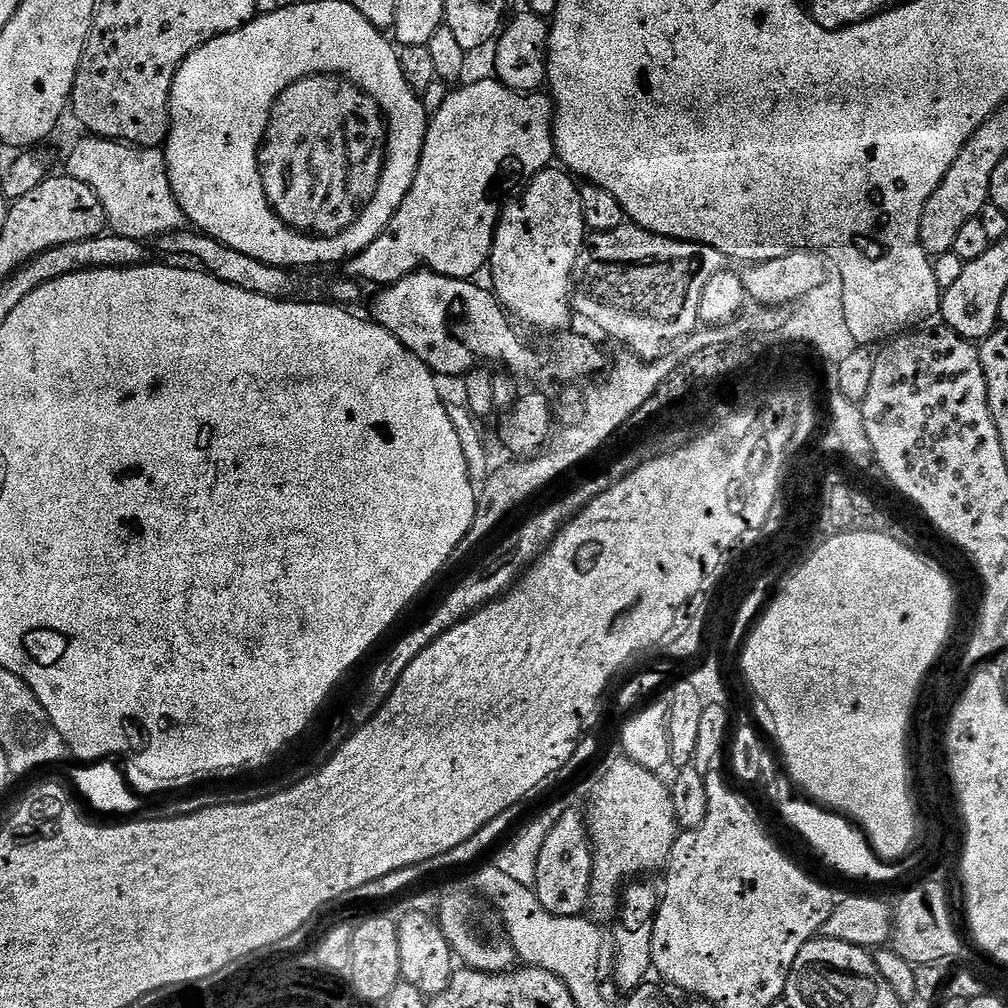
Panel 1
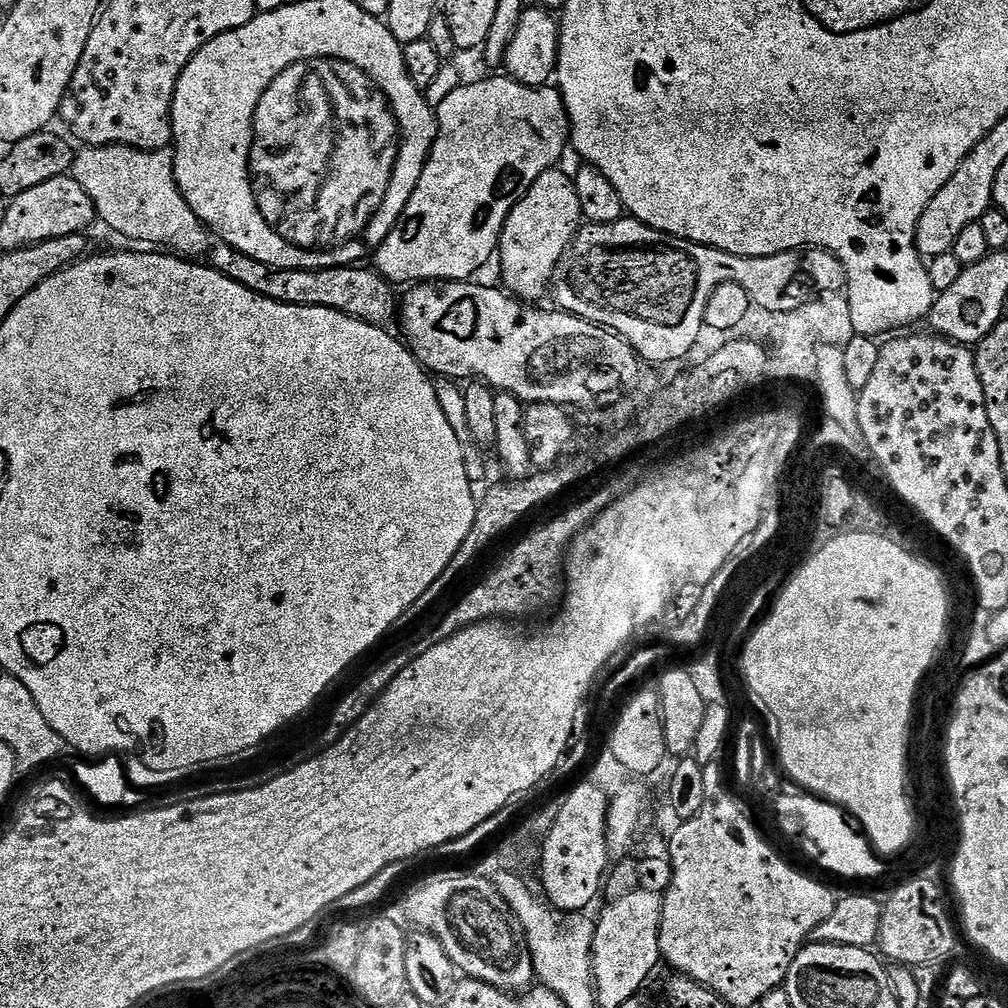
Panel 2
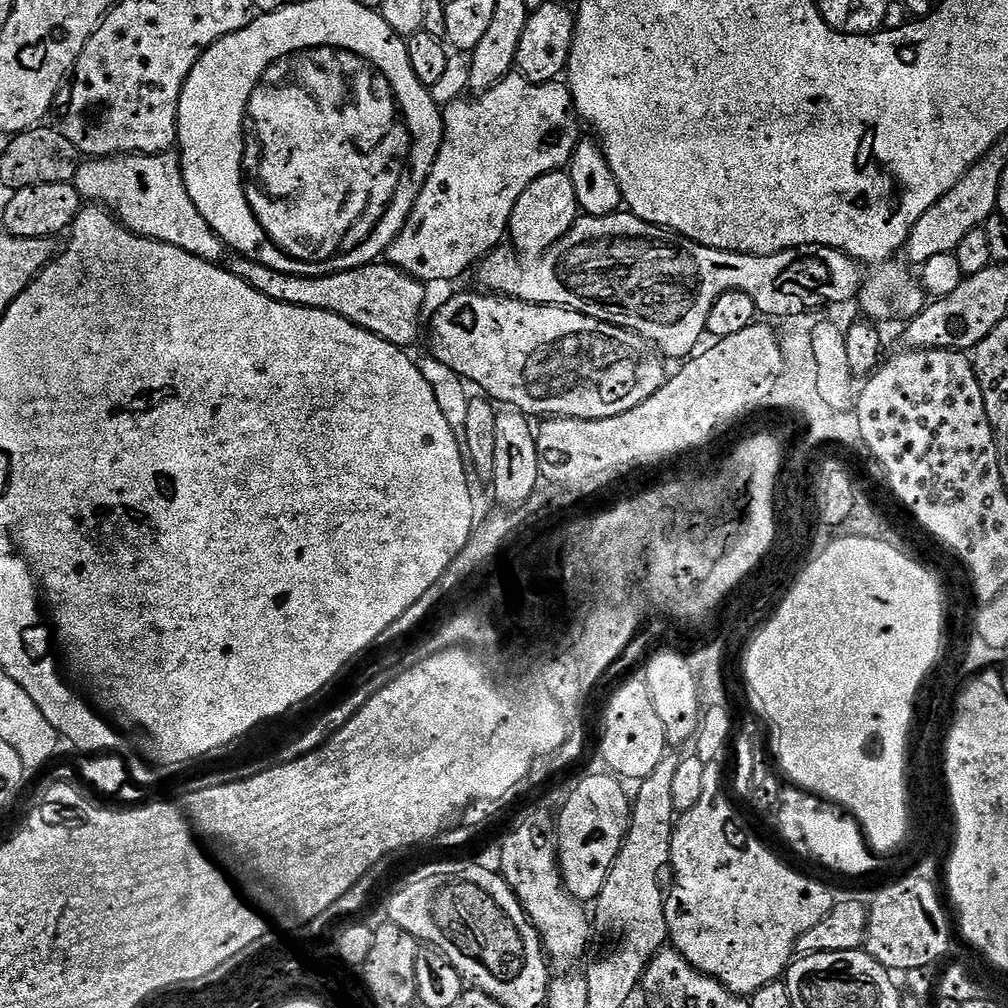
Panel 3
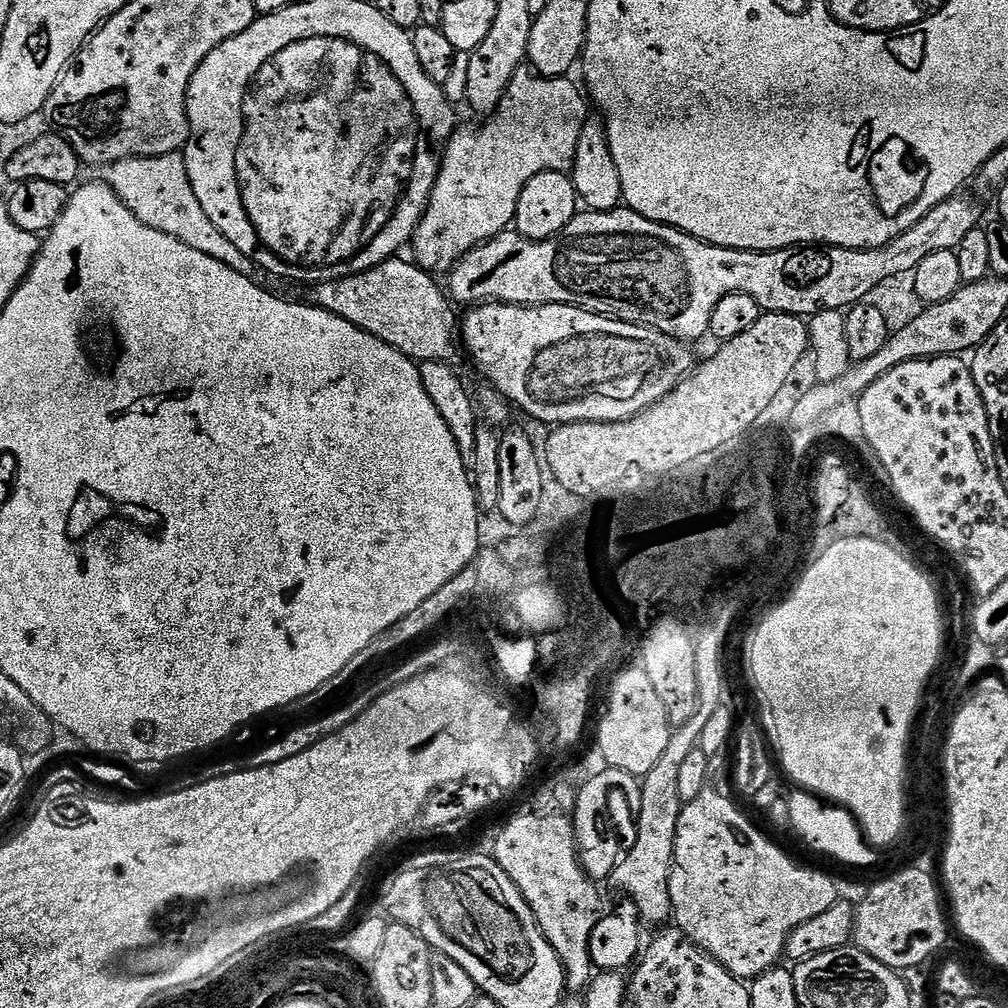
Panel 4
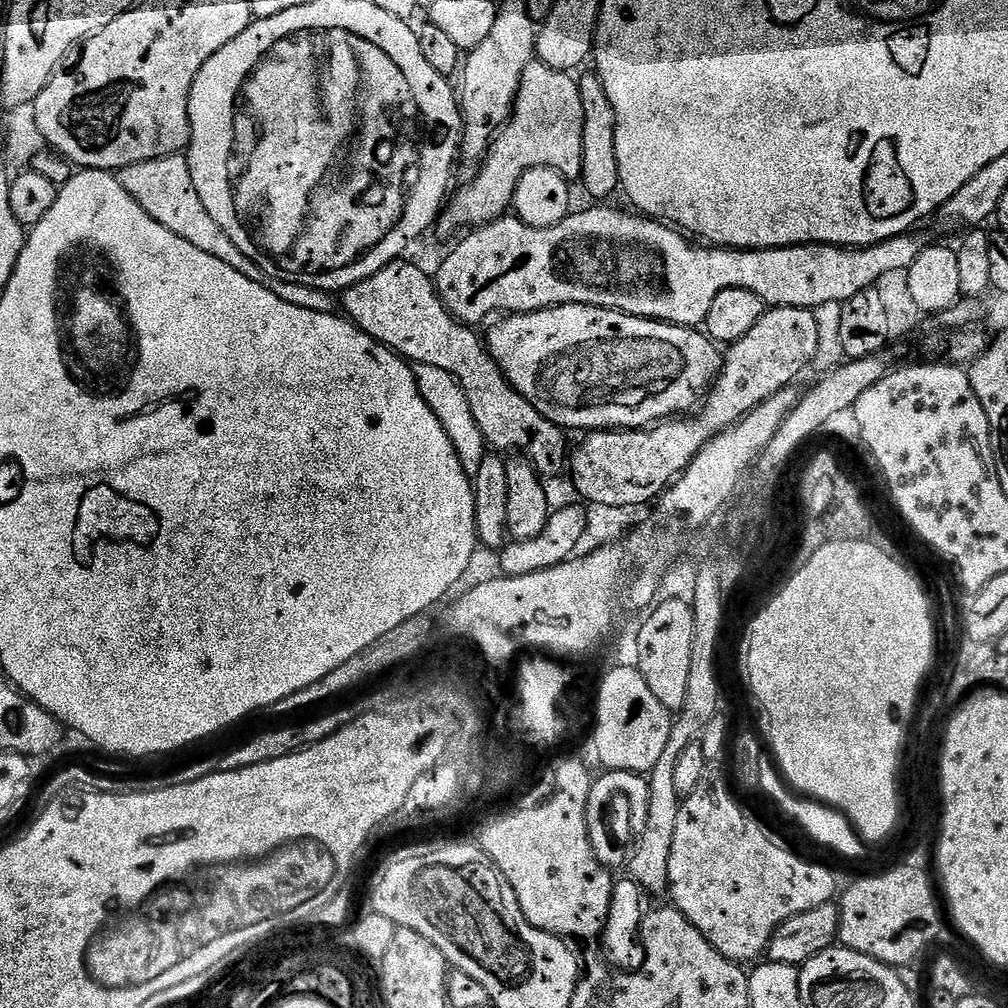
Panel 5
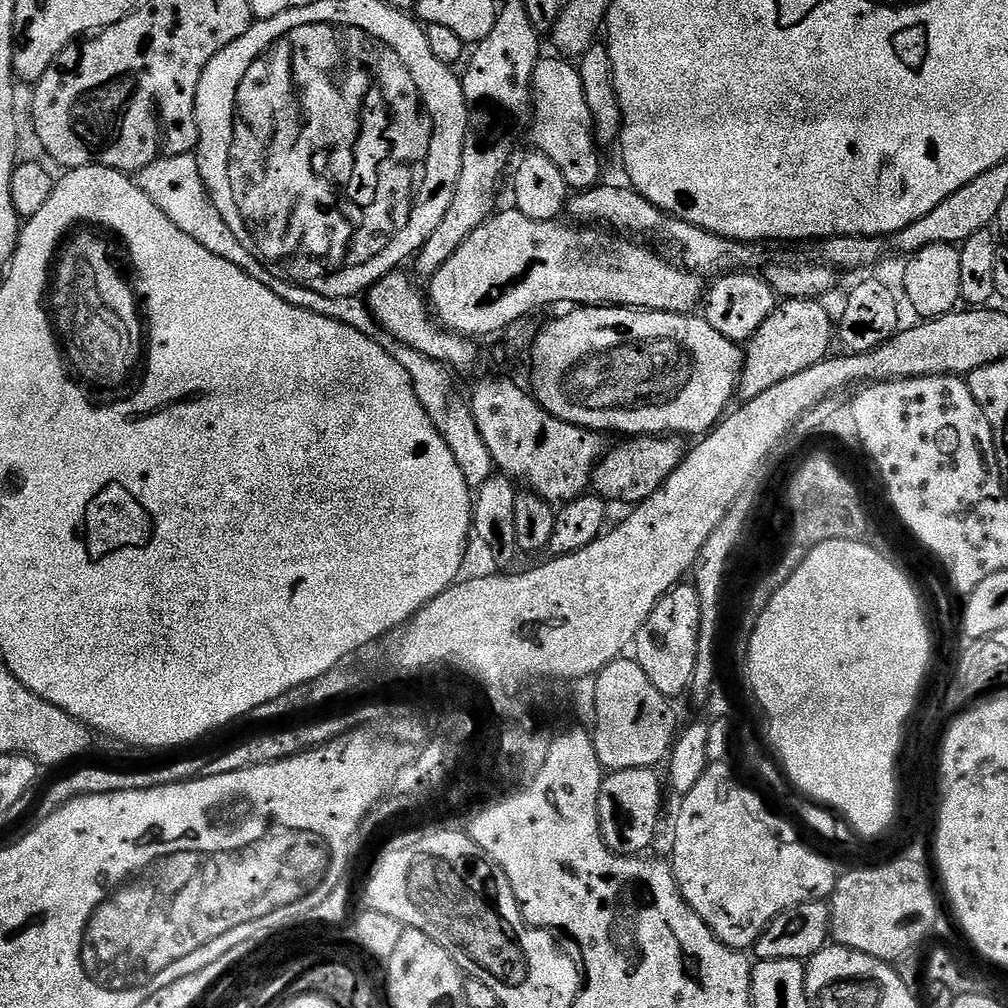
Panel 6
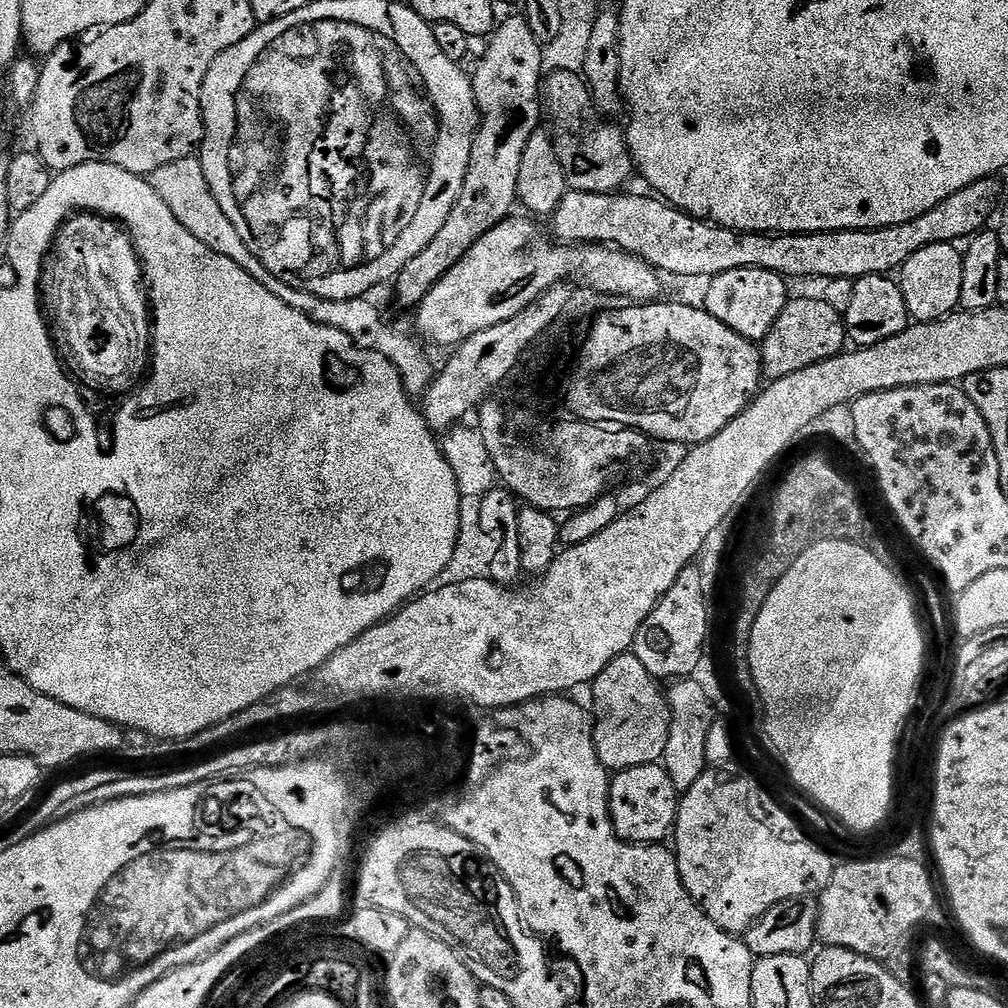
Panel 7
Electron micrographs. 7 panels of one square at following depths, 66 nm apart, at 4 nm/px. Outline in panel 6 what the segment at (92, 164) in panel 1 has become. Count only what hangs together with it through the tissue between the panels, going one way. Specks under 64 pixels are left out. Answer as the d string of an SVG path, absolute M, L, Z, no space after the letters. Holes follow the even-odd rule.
M195 155L164 156L160 160L150 162L150 166L146 166L141 172L135 173L134 179L142 194L146 194L146 198L150 198L150 202L154 202L154 206L158 206L158 210L162 210L162 214L166 214L166 218L170 218L170 222L174 222L174 226L182 230L182 234L190 234L190 238L194 238L198 246L206 246L210 254L218 254L218 258L226 258L226 262L234 262L238 270L250 274L250 278L255 278L262 286L266 286L266 290L274 290L274 294L278 294L282 302L290 302L290 306L298 306L302 310L310 310L334 322L342 322L367 336L377 335L376 320L367 303L360 296L327 296L318 294L314 290L306 290L302 286L291 284L289 280L278 278L265 261L250 254L250 250L246 250L246 246L242 246L242 242L234 238L234 230L226 226L226 218L218 214L218 206L214 206L206 190Z

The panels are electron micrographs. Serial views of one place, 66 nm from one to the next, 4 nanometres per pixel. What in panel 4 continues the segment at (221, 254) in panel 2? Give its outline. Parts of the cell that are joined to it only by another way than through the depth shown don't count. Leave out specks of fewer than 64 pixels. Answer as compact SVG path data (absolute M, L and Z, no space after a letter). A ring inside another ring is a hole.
M400 259L383 260L370 270L341 280L325 280L311 289L311 303L394 346L409 360L452 362L456 344L458 348L458 320L452 317L453 305L445 289L436 285L433 273L425 272L411 259Z

